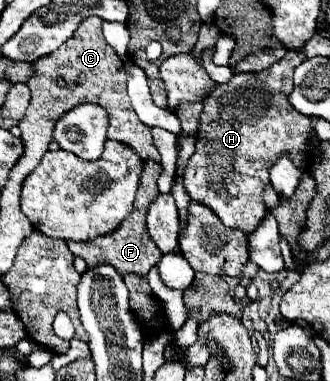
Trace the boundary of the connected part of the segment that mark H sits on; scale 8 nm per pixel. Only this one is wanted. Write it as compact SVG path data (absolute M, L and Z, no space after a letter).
M289 51L285 59L259 73L235 73L229 83L217 85L211 91L201 113L197 151L191 155L185 169L185 189L193 201L211 207L227 227L241 229L247 235L255 231L267 215L263 189L269 185L269 167L283 155L289 157L297 167L303 167L303 159L307 159L307 141L313 133L313 121L311 117L295 111L289 103L289 93L293 91L293 71L301 61L303 57L297 51Z

